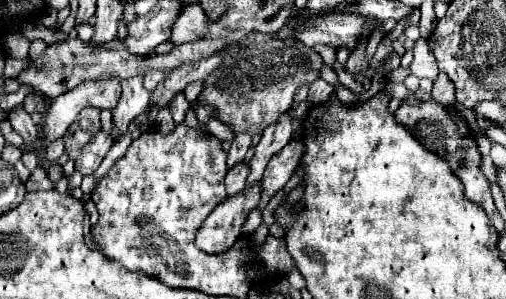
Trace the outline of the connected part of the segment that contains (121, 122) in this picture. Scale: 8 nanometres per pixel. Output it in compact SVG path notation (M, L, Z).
M134 77L132 81L124 81L122 85L122 97L112 109L114 129L110 131L110 137L116 139L128 131L128 125L148 109L148 91L142 87L142 77Z

